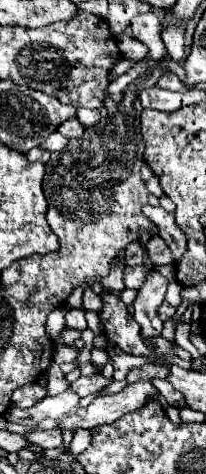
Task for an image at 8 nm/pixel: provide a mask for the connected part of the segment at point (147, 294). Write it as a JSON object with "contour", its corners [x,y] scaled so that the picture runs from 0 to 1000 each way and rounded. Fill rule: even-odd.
{"contour":[[[704,540],[694,561],[733,565],[733,574],[714,574],[714,591],[694,595],[694,608],[665,612],[665,629],[646,637],[646,646],[655,646],[646,667],[655,667],[655,675],[684,688],[694,717],[723,722],[733,713],[772,709],[782,696],[791,696],[791,679],[762,667],[762,650],[801,633],[811,586],[782,582],[762,570],[743,570],[743,557],[733,557],[723,540]]]}

